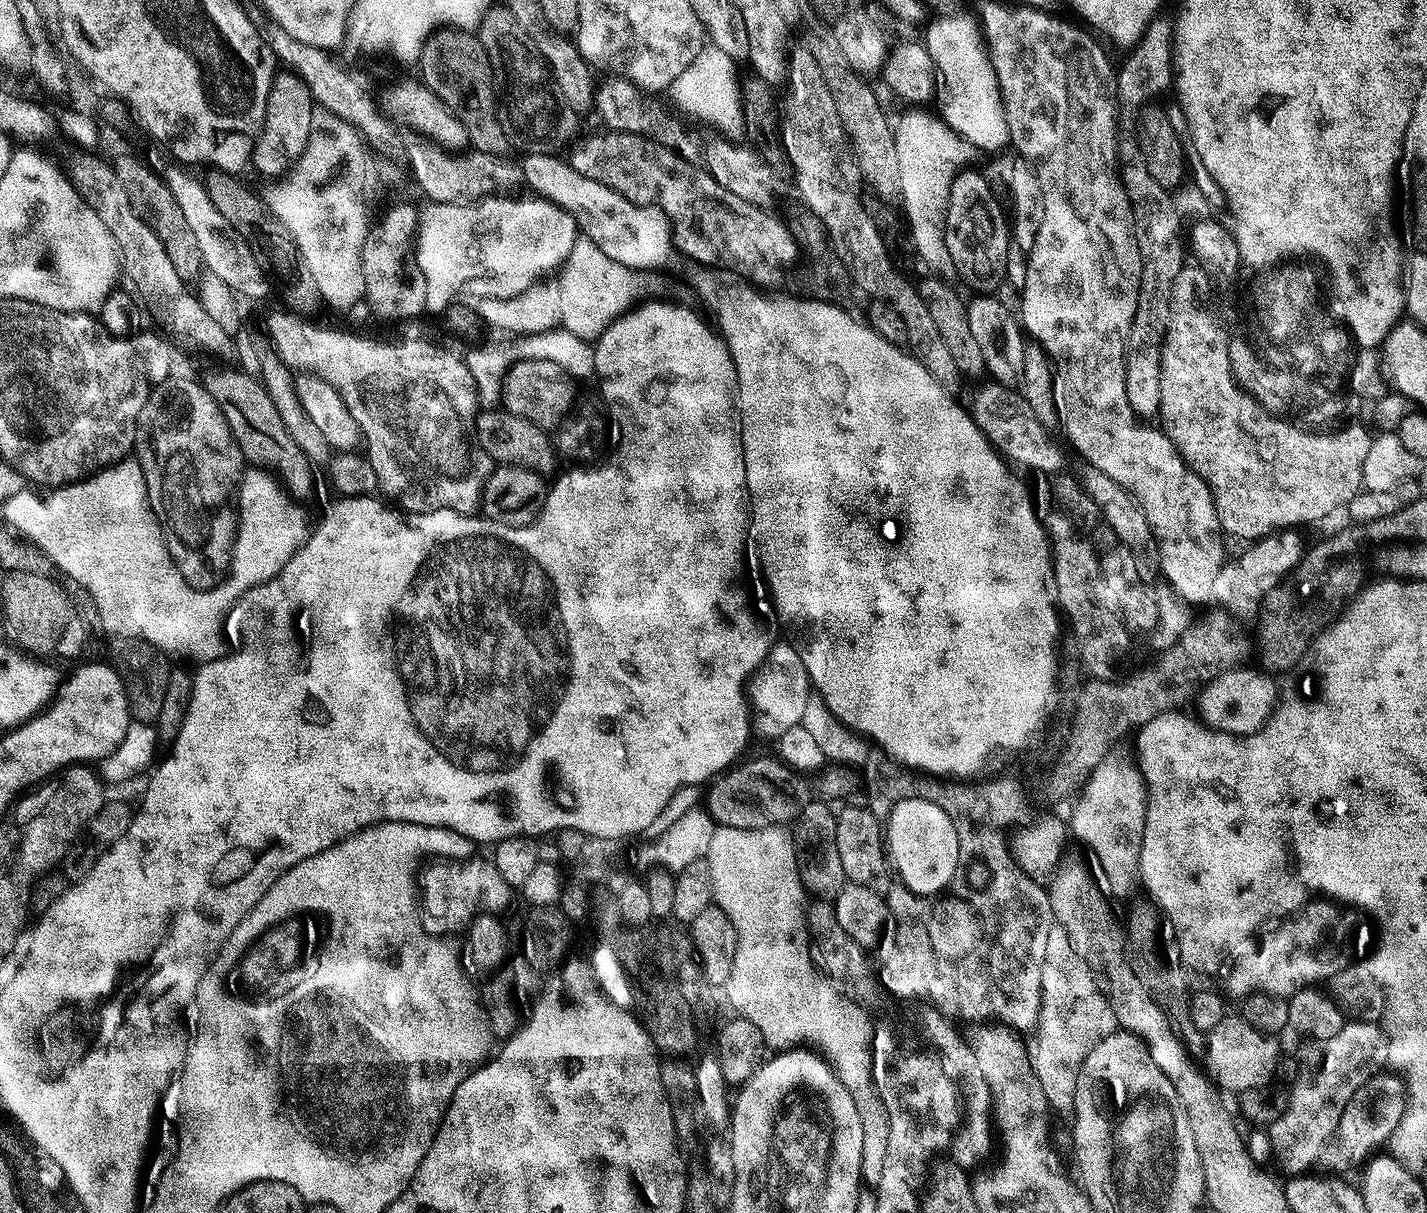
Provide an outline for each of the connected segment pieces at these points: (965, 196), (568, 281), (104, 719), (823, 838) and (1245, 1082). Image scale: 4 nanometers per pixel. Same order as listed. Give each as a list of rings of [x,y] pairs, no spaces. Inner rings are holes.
[[[972,166],[956,173],[950,186],[946,226],[944,227],[946,250],[954,258],[956,275],[965,280],[977,293],[992,294],[997,290],[1000,279],[1004,276],[1004,267],[1008,264],[1010,252],[1010,220],[1006,208],[996,201],[988,180]]]
[[[580,238],[572,250],[570,248],[559,276],[559,323],[566,330],[570,330],[570,334],[578,334],[578,338],[589,342],[599,340],[600,335],[623,312],[633,307],[632,279],[634,279],[634,273],[632,269],[606,258],[606,254],[602,254],[600,247],[592,240]]]
[[[88,662],[85,665],[69,673],[71,685],[63,688],[60,692],[60,704],[56,704],[56,708],[52,708],[52,712],[48,712],[44,720],[36,720],[36,724],[28,724],[24,732],[16,732],[16,756],[20,756],[20,760],[15,762],[15,768],[21,773],[26,773],[24,756],[52,756],[52,764],[48,766],[59,773],[65,766],[92,762],[88,760],[100,762],[114,753],[123,742],[132,719],[125,686],[118,671],[111,665],[99,662]]]
[[[823,799],[812,800],[796,816],[796,825],[791,825],[792,849],[796,855],[796,869],[800,882],[809,897],[820,902],[835,901],[845,886],[842,858],[838,855],[836,837],[836,812],[828,809]]]
[[[1225,1015],[1224,1020],[1206,1034],[1208,1049],[1204,1052],[1203,1063],[1207,1075],[1221,1093],[1239,1094],[1251,1088],[1264,1088],[1267,1080],[1276,1072],[1280,1060],[1282,1044],[1277,1037],[1263,1036],[1254,1026],[1250,1026],[1239,1015]]]

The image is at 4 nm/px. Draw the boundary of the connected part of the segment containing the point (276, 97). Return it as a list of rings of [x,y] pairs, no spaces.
[[[282,70],[273,77],[268,92],[265,120],[255,141],[250,157],[251,169],[260,168],[264,176],[290,176],[290,170],[282,170],[290,160],[298,156],[304,146],[304,138],[311,135],[310,118],[314,107],[313,99],[305,82],[290,70]]]

